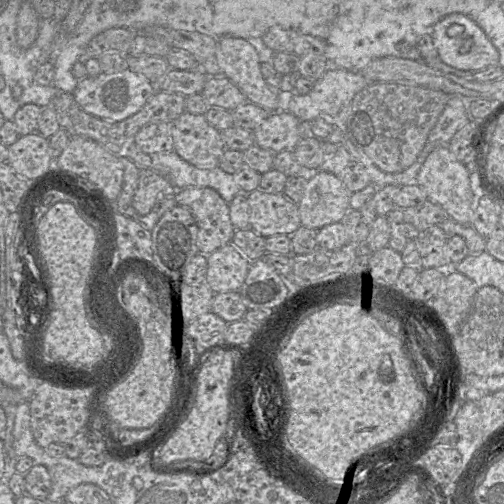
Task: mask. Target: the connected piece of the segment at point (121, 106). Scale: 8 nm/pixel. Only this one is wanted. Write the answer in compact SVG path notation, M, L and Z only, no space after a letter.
M129 69L88 76L79 80L74 91L74 99L87 113L109 121L121 121L137 113L156 93L154 83Z

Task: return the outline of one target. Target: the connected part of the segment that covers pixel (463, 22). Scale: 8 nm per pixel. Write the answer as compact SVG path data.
M452 13L439 20L431 32L439 59L459 70L478 71L490 65L499 65L499 52L482 28L470 17Z

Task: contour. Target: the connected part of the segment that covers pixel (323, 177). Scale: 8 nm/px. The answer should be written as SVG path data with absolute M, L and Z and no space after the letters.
M318 170L308 175L308 183L297 204L301 225L319 230L341 222L350 209L352 192L342 180L329 172Z

